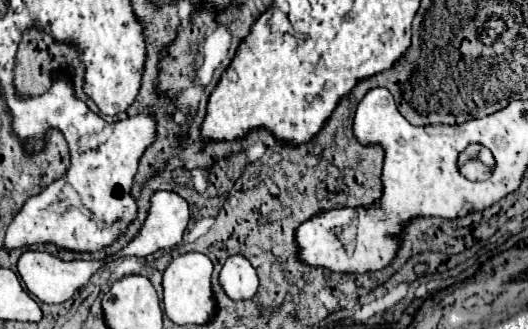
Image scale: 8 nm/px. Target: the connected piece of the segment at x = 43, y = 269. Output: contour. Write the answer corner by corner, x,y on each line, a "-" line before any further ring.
25,252
19,258
19,276
23,278
29,294
33,294
37,300
47,302
47,304
61,304
69,300
89,278
103,266
103,260
73,260
73,262
63,262
47,252

